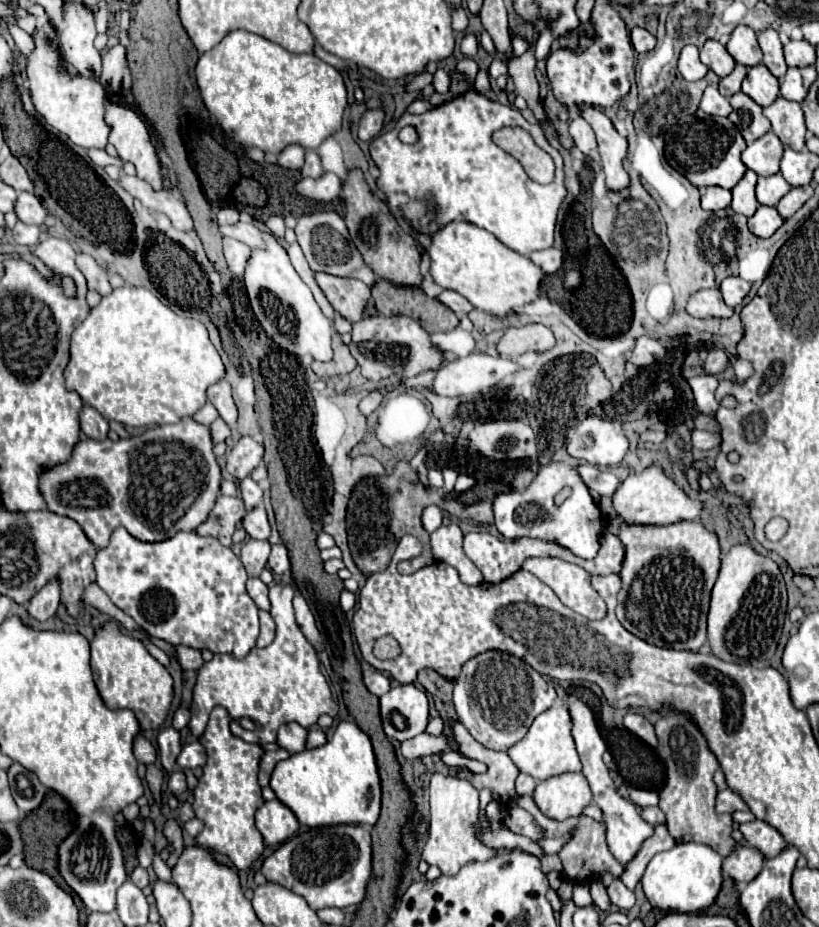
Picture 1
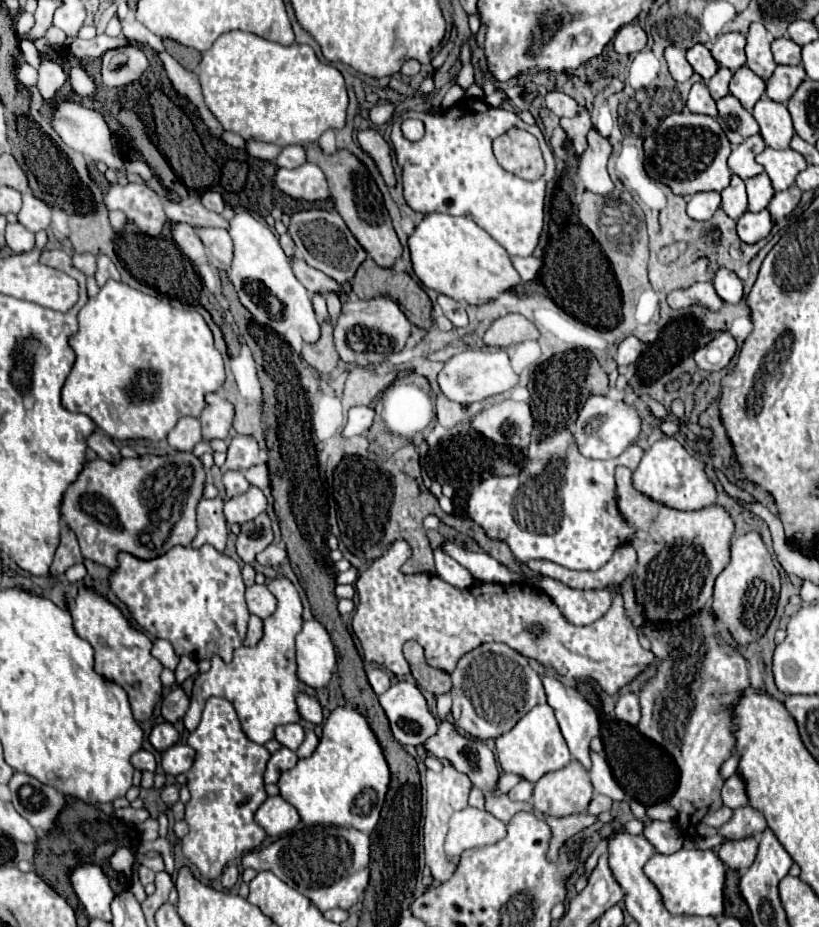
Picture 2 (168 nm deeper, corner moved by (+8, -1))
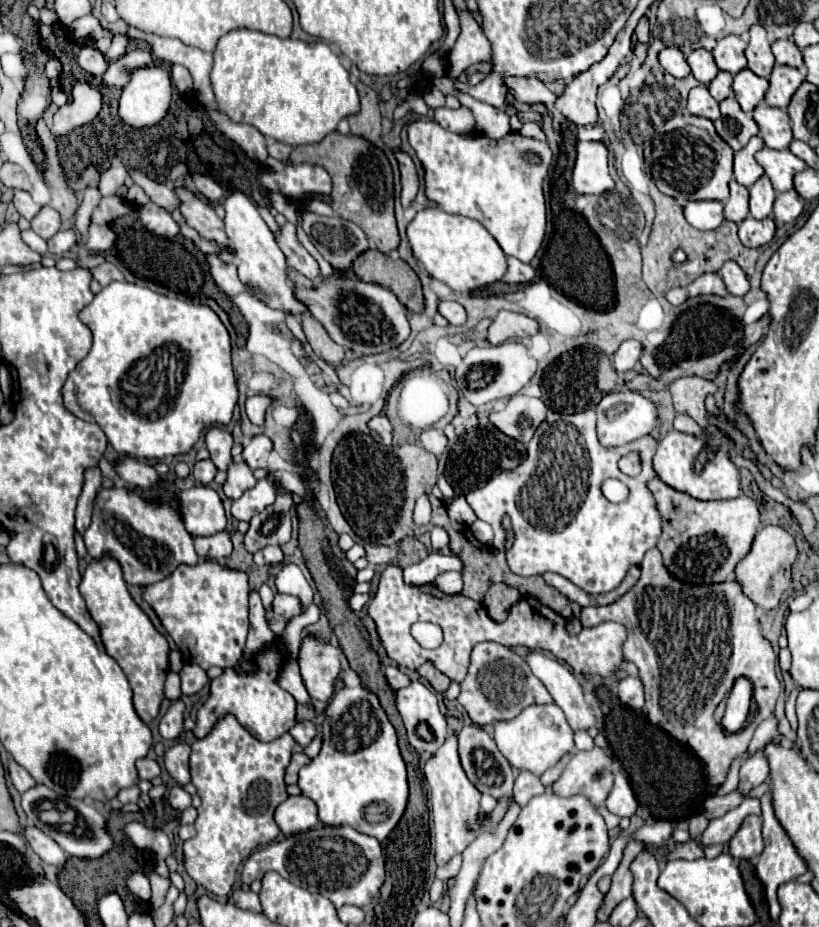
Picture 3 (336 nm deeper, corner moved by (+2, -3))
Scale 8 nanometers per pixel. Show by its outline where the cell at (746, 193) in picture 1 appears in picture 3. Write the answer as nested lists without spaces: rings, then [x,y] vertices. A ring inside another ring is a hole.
[[[730,181],[730,197],[724,205],[724,219],[740,223],[748,217],[748,189],[738,181]]]

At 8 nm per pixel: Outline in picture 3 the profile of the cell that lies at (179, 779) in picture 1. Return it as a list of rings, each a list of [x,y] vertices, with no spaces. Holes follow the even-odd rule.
[[[176,785],[176,787],[170,789],[168,801],[170,801],[170,805],[172,805],[176,811],[184,811],[186,807],[190,807],[190,795],[188,795],[180,785]]]

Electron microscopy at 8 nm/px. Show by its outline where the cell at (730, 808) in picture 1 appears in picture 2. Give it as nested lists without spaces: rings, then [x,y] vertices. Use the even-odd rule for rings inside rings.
[[[732,775],[730,779],[726,779],[724,787],[722,787],[722,803],[730,809],[738,809],[748,805],[748,795],[746,795],[746,783],[742,779],[742,775]]]

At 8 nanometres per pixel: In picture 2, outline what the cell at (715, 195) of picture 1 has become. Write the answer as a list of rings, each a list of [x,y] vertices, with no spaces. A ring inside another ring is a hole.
[[[696,193],[688,197],[686,213],[696,221],[706,221],[716,213],[718,207],[720,207],[720,193]]]

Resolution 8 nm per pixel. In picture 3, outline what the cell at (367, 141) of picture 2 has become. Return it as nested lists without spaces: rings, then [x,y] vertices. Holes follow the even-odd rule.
[[[394,149],[394,157],[398,161],[400,167],[400,183],[402,183],[402,205],[404,209],[412,203],[412,199],[416,197],[418,191],[418,177],[416,177],[416,167],[412,163],[412,159],[408,157],[408,153],[404,153],[402,149]]]

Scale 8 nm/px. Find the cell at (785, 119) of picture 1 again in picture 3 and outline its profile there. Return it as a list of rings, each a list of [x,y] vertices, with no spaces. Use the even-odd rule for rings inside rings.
[[[760,103],[754,109],[754,121],[760,127],[760,135],[766,143],[766,147],[786,149],[790,145],[792,127],[790,127],[790,115],[784,109]]]

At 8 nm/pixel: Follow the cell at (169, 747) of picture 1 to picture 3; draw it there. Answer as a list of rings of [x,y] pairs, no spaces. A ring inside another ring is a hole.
[[[174,701],[168,709],[168,713],[162,717],[160,721],[160,735],[164,739],[178,739],[180,733],[184,731],[182,727],[182,711],[184,711],[184,703],[182,701]]]

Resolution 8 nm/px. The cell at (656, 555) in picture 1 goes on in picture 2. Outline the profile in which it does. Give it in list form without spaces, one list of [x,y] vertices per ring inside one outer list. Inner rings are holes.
[[[616,467],[616,483],[620,495],[620,511],[622,515],[626,515],[626,519],[630,519],[630,523],[634,523],[636,529],[634,539],[630,543],[638,553],[638,565],[634,569],[634,589],[638,603],[642,603],[646,615],[650,619],[674,621],[702,611],[702,607],[706,607],[706,603],[712,599],[716,577],[730,561],[730,539],[734,535],[734,521],[728,511],[722,505],[710,505],[696,511],[678,511],[666,507],[638,491],[632,485],[632,471],[626,467]]]

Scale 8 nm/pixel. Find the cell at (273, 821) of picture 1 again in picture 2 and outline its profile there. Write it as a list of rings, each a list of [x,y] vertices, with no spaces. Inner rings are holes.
[[[278,795],[278,797],[268,797],[262,803],[262,807],[256,811],[256,823],[264,827],[264,831],[270,837],[276,837],[294,829],[300,823],[300,815],[292,803],[288,803]]]

